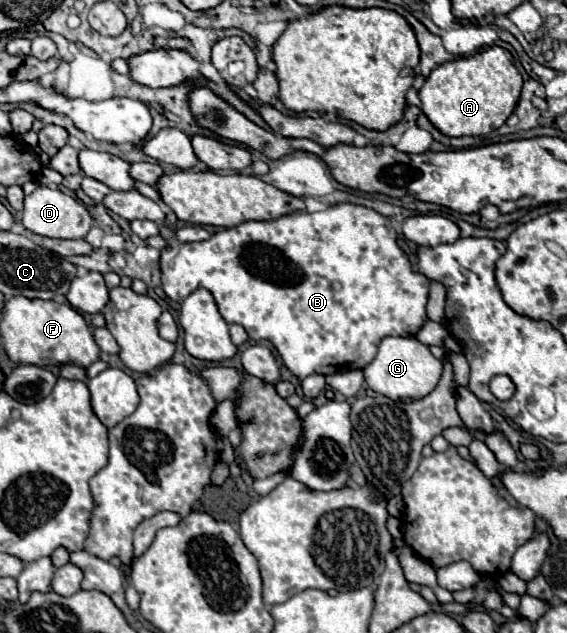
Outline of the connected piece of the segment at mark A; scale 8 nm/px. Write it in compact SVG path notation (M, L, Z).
M490 46L486 50L480 50L466 58L456 58L450 62L440 64L430 72L424 86L418 90L418 98L422 102L422 112L432 122L434 128L438 128L446 136L486 136L492 130L500 128L506 118L514 112L518 98L522 90L522 76L514 66L514 58L508 50L500 46Z

